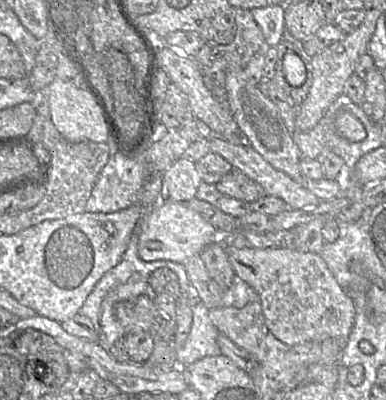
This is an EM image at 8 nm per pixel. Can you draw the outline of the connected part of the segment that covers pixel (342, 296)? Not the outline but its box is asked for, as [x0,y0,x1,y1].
[226,246,354,346]

